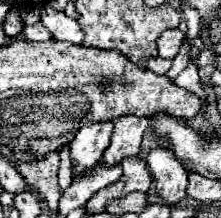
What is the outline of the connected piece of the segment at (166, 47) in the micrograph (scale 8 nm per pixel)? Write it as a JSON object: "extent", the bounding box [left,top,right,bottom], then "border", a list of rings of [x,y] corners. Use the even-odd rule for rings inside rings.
{"extent":[157,28,185,58],"border":[[[175,28],[175,30],[165,30],[165,32],[159,36],[159,42],[157,42],[157,46],[159,46],[159,56],[161,56],[161,58],[175,58],[175,54],[179,52],[179,46],[181,46],[183,38],[185,38],[185,34],[183,34],[179,28]]]}

